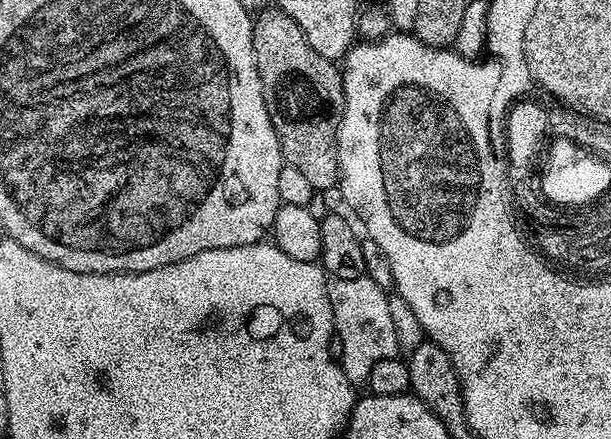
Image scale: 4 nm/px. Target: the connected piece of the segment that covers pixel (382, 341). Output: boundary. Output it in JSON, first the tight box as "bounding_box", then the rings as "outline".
{"bounding_box":[327,276,400,387],"outline":[[[368,276],[344,280],[331,278],[327,285],[335,334],[341,337],[344,344],[339,365],[350,382],[356,387],[363,386],[376,363],[395,357],[400,351],[390,314],[389,294]]]}

